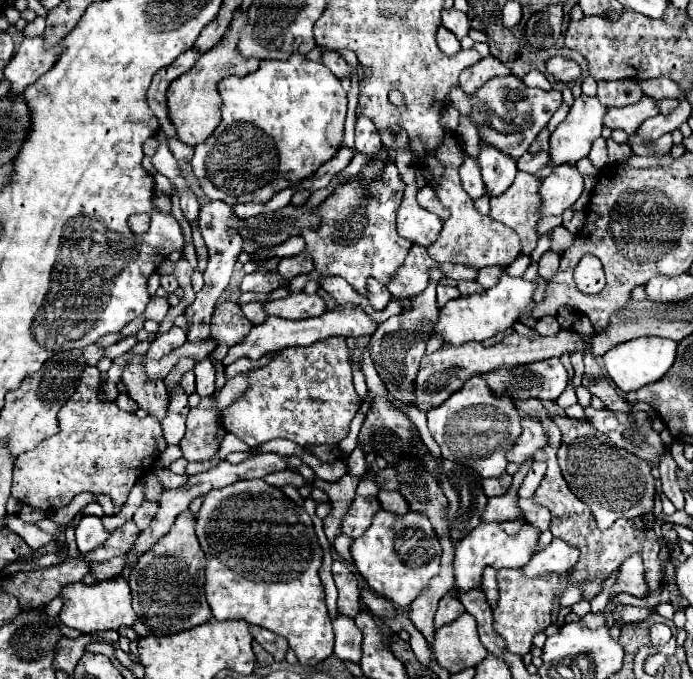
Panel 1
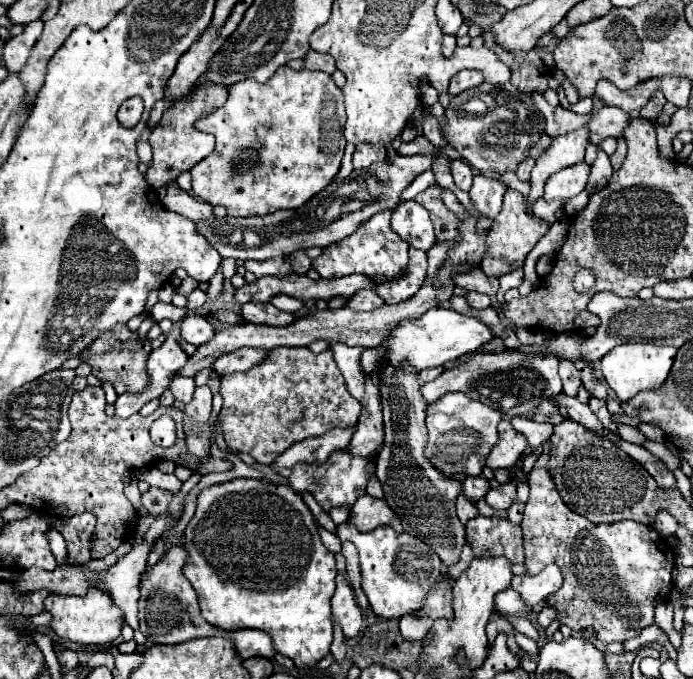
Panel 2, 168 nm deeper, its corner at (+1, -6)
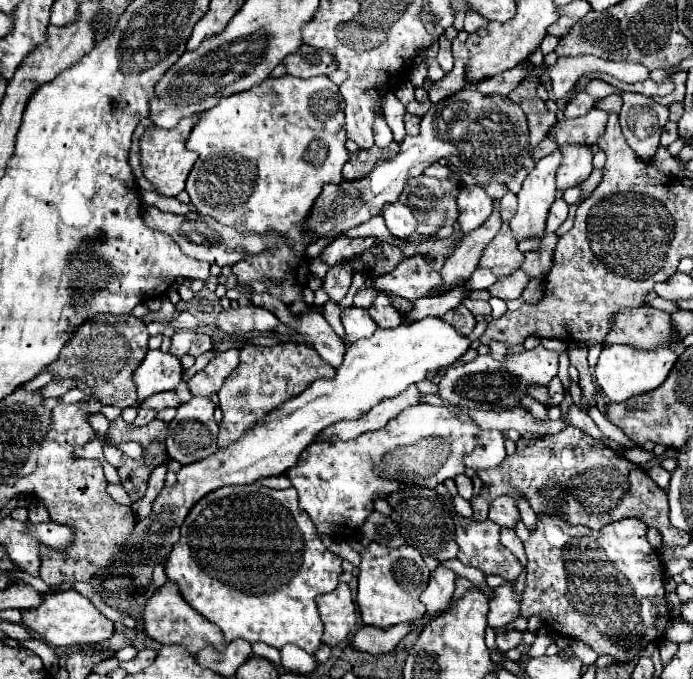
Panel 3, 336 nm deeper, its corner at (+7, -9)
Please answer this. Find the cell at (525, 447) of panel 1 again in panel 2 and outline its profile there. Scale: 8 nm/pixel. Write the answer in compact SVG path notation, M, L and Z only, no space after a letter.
M502 420L498 424L498 434L500 434L500 438L498 438L496 446L492 448L492 452L488 454L486 466L492 470L512 468L516 464L516 460L524 454L528 440L520 432L516 432L508 420Z

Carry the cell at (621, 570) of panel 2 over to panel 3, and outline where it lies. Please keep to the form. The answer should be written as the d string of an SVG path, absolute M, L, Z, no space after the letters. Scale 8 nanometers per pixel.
M542 513L538 515L538 521L536 521L536 527L534 531L530 531L530 537L528 541L524 543L524 551L526 551L526 557L528 557L528 563L526 563L526 589L524 589L524 603L522 603L522 609L520 609L520 615L522 617L532 617L532 615L540 615L546 625L552 625L550 629L558 635L568 635L568 637L574 637L574 639L580 639L584 641L586 645L590 645L598 655L602 653L608 653L612 655L618 663L626 663L630 659L636 659L638 653L664 637L664 631L666 631L666 625L670 621L670 615L666 611L666 591L664 591L664 563L658 555L658 551L654 547L650 547L650 543L646 541L646 531L648 527L638 521L638 519L622 519L622 521L614 521L606 527L602 527L600 531L594 531L594 529L588 529L588 527L582 527L582 525L570 525L566 519L562 519L560 515L548 515L548 513Z

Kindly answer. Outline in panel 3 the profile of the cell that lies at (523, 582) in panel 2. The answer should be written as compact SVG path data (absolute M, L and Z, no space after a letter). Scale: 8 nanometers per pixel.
M514 585L496 587L496 597L490 601L488 625L500 629L506 627L508 623L514 623L518 615L520 615L520 601L516 599Z

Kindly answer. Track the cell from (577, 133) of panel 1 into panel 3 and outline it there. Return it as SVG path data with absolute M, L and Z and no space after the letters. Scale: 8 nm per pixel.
M556 149L540 159L522 183L518 193L518 209L510 219L510 229L516 241L526 237L542 237L546 215L554 203L556 171L562 165L562 153Z

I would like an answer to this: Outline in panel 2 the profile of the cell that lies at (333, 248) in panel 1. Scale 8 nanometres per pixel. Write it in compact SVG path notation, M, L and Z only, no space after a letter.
M392 210L378 212L376 216L372 216L372 220L364 222L352 236L324 248L322 256L312 260L312 268L322 278L340 278L354 272L374 276L378 278L378 284L396 278L400 274L400 268L408 264L408 244L390 228L390 216Z

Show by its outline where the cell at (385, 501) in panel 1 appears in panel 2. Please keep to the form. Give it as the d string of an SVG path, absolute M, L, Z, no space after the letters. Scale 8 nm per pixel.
M362 496L350 512L350 522L360 530L360 532L370 532L378 526L392 526L396 532L402 532L402 524L388 508L386 500L376 500L372 496Z

